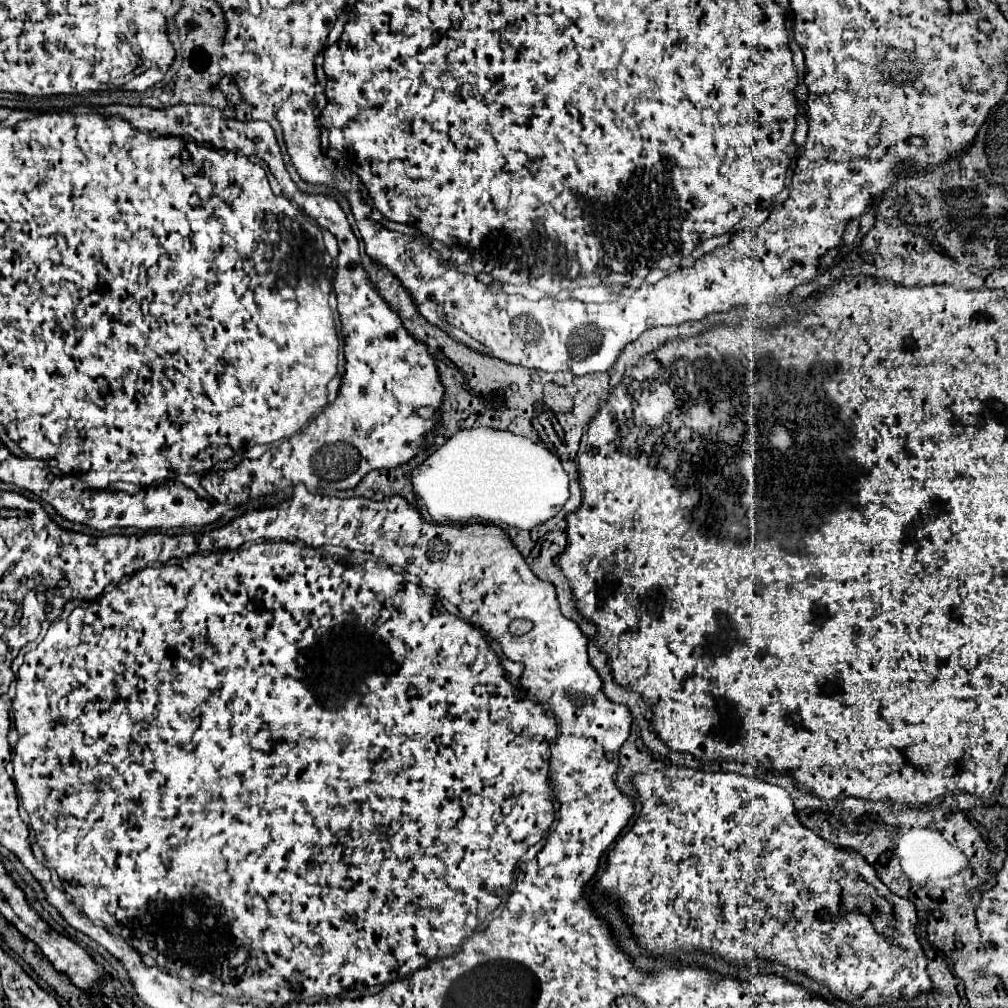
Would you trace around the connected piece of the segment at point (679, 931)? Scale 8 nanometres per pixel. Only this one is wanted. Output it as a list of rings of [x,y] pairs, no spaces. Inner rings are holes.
[[[669,766],[665,770],[655,770],[655,772],[647,772],[643,776],[635,776],[633,780],[639,798],[643,802],[641,806],[641,814],[635,820],[635,824],[631,826],[631,830],[617,842],[615,850],[611,850],[609,854],[609,866],[607,872],[601,876],[601,880],[597,882],[597,888],[607,890],[609,894],[621,898],[623,902],[623,910],[629,918],[629,922],[633,924],[631,930],[637,934],[639,942],[647,948],[647,952],[651,954],[665,954],[671,956],[673,952],[679,950],[693,950],[693,948],[701,948],[707,952],[717,952],[721,956],[725,956],[727,960],[735,960],[738,964],[742,964],[748,969],[752,967],[752,959],[754,953],[757,958],[769,958],[769,960],[777,960],[781,964],[787,964],[789,968],[797,968],[805,974],[809,974],[811,978],[819,980],[821,984],[825,984],[837,998],[857,1004],[857,1006],[877,1006],[877,1004],[885,1004],[897,998],[915,998],[919,992],[927,992],[931,990],[931,980],[927,976],[927,958],[921,952],[921,944],[915,938],[914,928],[918,922],[917,910],[915,904],[901,896],[895,896],[877,876],[876,870],[865,862],[865,858],[861,858],[855,852],[849,852],[849,849],[833,846],[831,842],[823,840],[821,836],[817,836],[813,830],[805,828],[793,808],[791,796],[785,788],[779,788],[775,784],[769,784],[761,778],[747,778],[741,774],[729,774],[729,772],[703,772],[703,770],[691,770],[691,768],[677,768],[677,766]],[[847,874],[855,874],[857,882],[867,882],[871,884],[879,896],[883,896],[885,900],[889,900],[893,905],[895,920],[889,920],[887,926],[883,930],[875,928],[875,916],[867,914],[863,910],[863,906],[853,906],[849,904],[849,900],[841,900],[841,886],[839,881]]]

